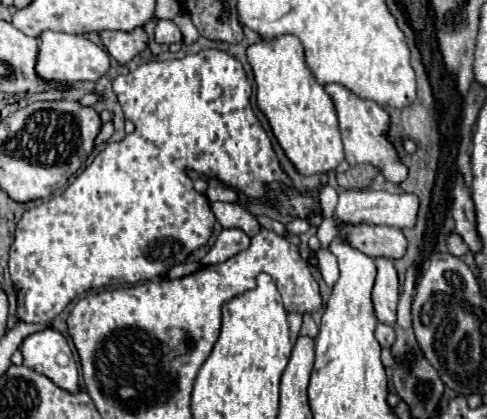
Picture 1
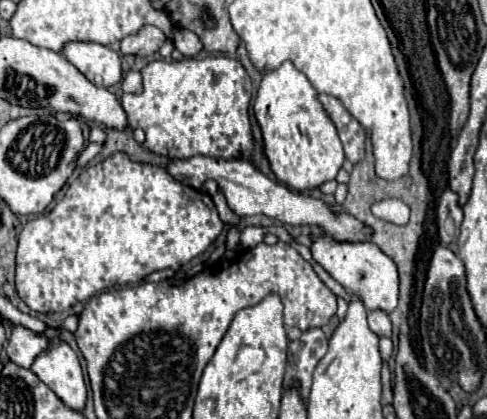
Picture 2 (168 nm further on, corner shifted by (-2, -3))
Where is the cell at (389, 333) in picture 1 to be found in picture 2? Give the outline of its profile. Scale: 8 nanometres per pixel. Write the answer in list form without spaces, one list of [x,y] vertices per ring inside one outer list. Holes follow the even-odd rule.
[[[380,309],[368,311],[368,325],[378,337],[392,337],[392,323],[390,323],[388,313]]]

